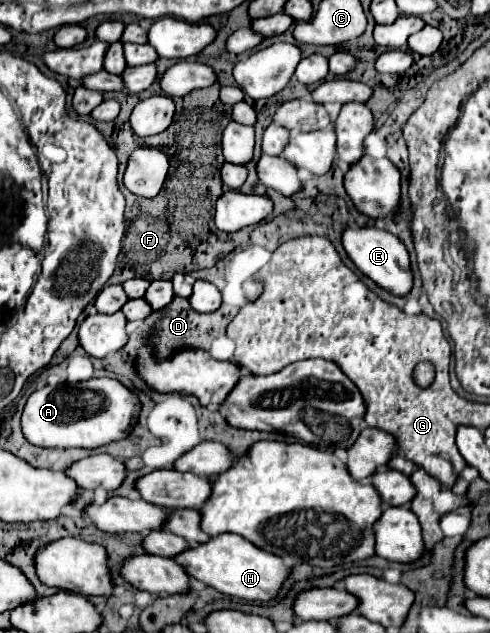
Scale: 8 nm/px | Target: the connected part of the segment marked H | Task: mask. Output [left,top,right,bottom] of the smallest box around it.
[175,533,291,603]

